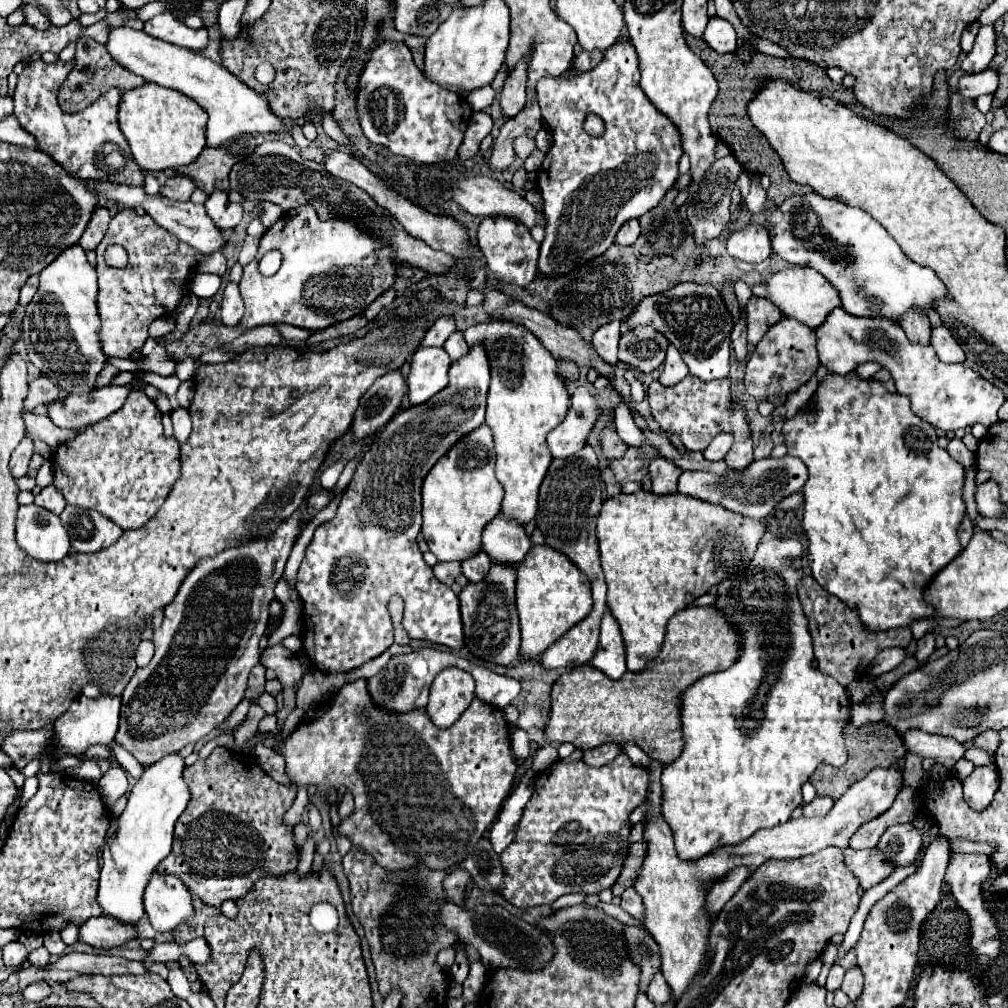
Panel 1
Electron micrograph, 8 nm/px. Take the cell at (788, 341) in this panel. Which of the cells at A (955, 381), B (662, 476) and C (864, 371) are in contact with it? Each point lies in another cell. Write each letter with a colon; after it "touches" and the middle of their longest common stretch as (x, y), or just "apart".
A: touches (815, 346)
B: apart
C: apart

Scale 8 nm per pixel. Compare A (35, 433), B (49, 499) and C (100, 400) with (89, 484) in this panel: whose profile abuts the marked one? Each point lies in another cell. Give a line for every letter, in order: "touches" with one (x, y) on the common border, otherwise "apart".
A: touches (66, 439)
B: touches (60, 493)
C: touches (109, 415)

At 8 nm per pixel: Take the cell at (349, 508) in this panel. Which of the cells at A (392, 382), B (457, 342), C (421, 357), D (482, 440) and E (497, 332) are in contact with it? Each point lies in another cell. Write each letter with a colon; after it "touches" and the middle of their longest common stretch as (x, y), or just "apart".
A: touches (387, 423)
B: touches (462, 356)
C: touches (437, 391)
D: touches (430, 470)
E: touches (489, 376)

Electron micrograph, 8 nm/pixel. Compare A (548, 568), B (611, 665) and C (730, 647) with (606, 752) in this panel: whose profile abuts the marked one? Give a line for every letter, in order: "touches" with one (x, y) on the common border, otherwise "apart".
A: apart
B: apart
C: touches (604, 744)

